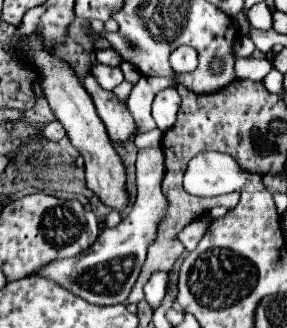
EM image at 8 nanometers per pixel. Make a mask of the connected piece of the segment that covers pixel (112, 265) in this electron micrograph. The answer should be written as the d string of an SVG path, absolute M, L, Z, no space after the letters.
M141 148L137 154L137 196L129 216L121 220L117 228L105 228L95 244L81 256L49 264L49 268L45 268L45 272L39 272L39 276L57 280L57 284L91 304L123 304L139 278L147 250L157 238L157 228L165 220L165 212L169 206L161 192L161 158L161 148Z

